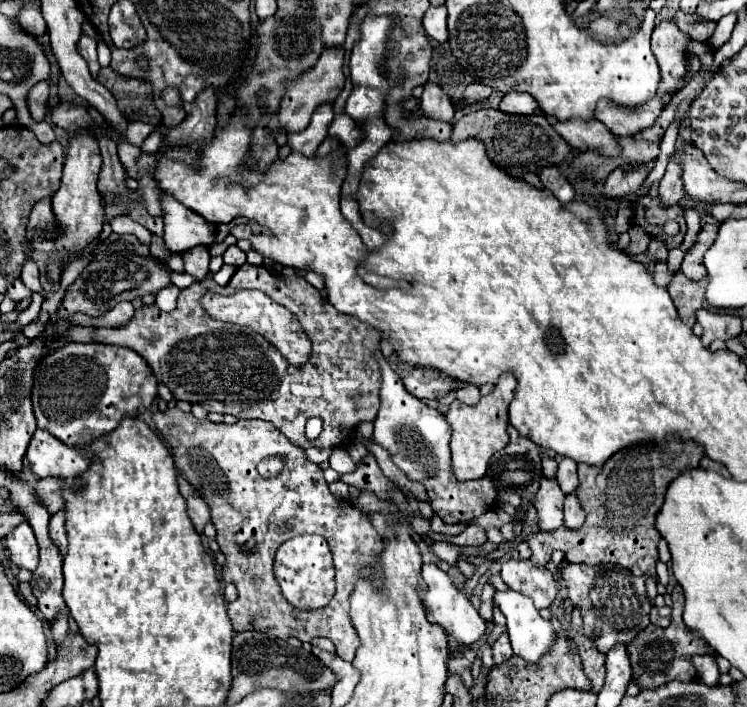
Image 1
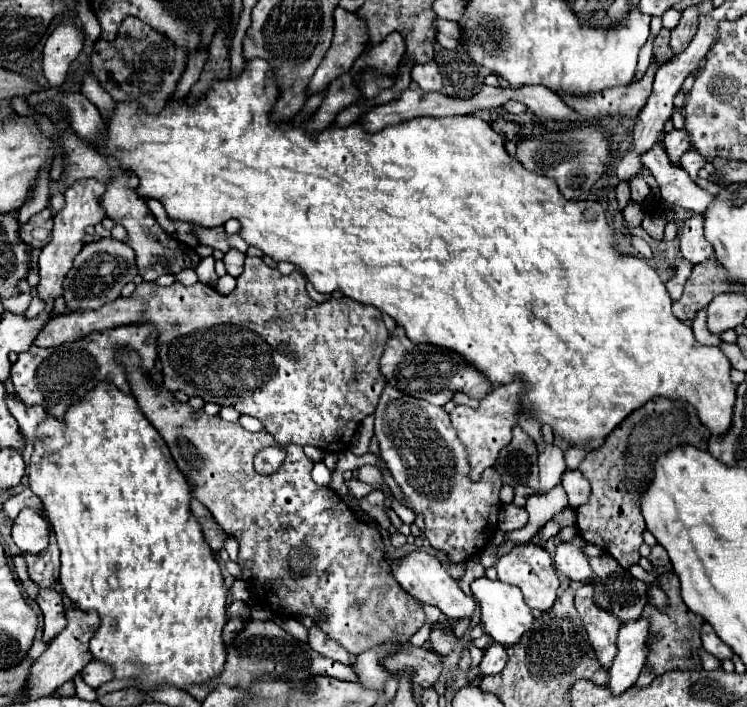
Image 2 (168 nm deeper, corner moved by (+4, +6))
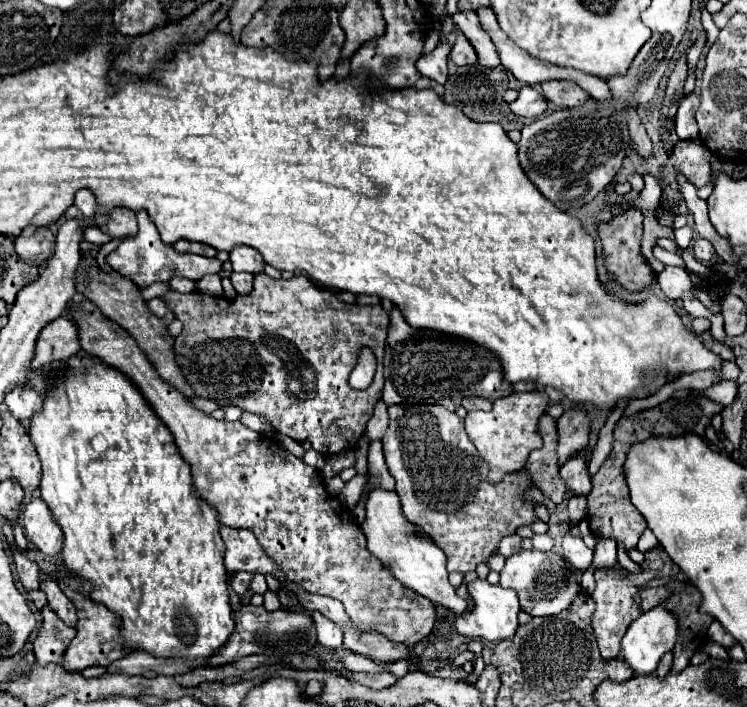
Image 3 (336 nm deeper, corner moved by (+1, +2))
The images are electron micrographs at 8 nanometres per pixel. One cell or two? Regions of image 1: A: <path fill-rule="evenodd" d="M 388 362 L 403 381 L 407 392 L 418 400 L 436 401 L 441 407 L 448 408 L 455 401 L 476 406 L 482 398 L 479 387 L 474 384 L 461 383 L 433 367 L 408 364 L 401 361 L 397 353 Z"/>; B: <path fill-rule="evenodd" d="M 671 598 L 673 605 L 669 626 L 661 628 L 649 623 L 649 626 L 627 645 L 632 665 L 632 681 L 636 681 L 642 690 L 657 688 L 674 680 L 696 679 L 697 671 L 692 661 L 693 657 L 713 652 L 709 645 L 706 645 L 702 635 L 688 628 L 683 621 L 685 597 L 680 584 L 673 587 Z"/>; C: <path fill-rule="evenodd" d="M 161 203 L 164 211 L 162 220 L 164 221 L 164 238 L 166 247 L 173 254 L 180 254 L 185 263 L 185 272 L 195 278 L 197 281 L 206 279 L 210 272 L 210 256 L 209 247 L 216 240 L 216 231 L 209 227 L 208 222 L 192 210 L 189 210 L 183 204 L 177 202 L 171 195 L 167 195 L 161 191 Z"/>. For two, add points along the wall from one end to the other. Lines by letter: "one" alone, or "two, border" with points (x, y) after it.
A: two, border (462, 383), (450, 392), (438, 401)
B: one
C: two, border (208, 247), (199, 245), (186, 249), (180, 254)

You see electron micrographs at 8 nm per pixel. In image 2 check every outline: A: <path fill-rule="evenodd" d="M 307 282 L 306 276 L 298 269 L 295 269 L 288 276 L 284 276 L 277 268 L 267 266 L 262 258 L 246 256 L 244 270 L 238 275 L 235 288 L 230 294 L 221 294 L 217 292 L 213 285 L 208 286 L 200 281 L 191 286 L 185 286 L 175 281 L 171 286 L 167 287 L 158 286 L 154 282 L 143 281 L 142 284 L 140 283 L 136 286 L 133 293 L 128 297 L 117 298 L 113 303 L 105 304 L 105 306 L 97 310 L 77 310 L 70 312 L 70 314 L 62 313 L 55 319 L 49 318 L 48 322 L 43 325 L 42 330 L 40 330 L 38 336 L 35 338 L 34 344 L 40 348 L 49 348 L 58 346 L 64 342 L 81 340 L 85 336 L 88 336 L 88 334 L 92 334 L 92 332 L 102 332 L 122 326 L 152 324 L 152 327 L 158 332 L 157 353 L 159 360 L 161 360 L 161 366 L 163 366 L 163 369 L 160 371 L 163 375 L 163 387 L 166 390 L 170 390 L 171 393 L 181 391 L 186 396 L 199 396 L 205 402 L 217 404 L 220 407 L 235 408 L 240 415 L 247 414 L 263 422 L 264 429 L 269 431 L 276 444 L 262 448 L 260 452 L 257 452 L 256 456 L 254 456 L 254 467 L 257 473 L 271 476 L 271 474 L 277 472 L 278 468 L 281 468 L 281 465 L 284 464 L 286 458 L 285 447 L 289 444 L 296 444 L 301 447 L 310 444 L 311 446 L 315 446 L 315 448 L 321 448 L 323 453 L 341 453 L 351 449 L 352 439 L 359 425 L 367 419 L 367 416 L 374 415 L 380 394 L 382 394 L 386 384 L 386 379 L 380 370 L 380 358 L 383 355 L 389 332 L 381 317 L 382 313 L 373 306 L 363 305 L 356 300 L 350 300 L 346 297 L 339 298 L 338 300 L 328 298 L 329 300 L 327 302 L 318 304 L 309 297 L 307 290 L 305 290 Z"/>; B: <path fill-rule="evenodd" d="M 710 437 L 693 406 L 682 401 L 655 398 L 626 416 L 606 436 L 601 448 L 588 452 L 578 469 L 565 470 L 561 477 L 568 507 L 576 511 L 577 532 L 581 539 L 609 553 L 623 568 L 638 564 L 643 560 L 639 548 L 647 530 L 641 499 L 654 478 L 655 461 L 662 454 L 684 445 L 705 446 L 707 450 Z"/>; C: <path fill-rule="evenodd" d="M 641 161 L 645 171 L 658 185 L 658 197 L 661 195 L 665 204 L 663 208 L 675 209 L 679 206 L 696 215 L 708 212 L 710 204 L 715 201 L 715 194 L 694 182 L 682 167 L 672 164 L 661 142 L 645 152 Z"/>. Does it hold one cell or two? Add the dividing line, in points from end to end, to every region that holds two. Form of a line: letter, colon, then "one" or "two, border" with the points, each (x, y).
A: one
B: two, border (578, 469), (588, 481), (590, 492), (588, 499), (575, 510)
C: one

